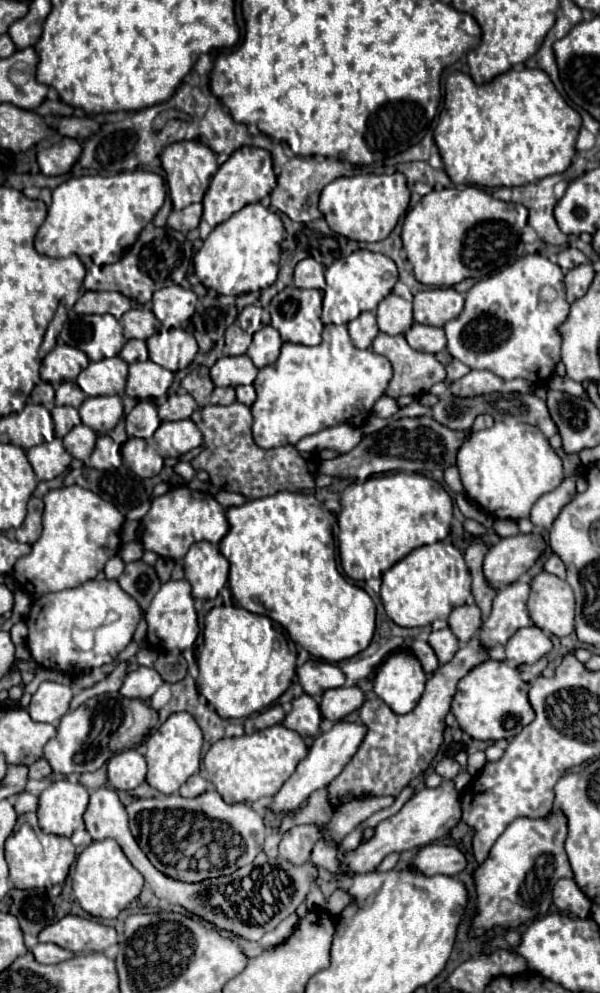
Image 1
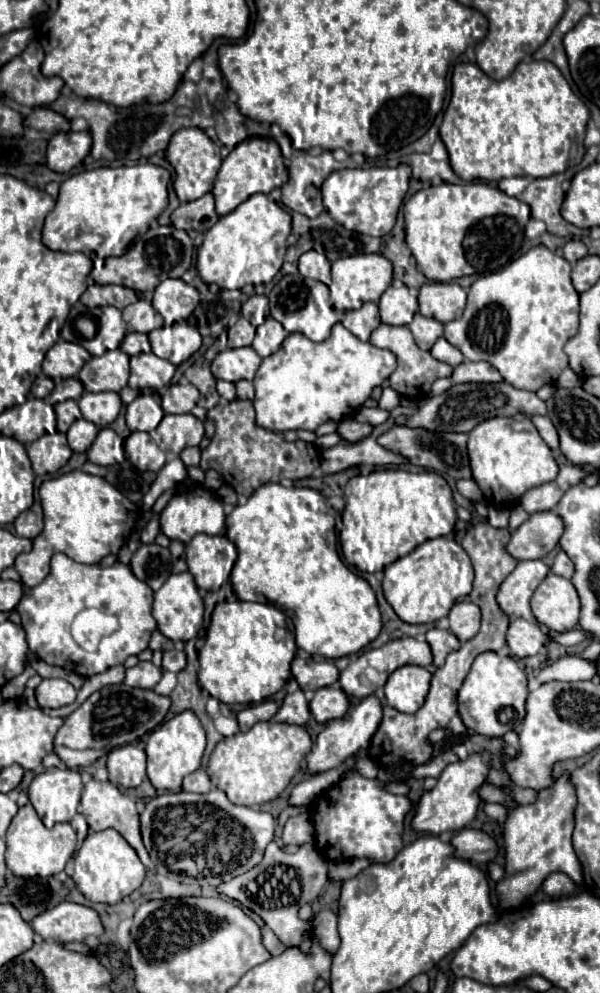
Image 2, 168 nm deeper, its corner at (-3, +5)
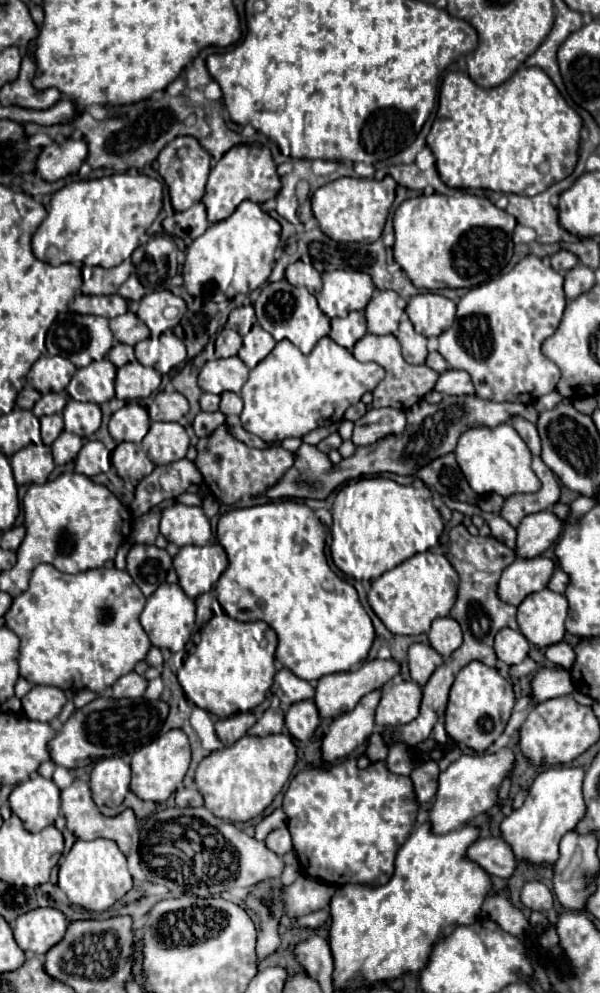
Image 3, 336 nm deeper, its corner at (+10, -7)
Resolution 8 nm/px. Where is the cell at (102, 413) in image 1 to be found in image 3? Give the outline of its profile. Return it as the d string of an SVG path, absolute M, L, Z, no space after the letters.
M68 401L62 411L66 431L88 439L92 437L100 423L102 423L102 411L96 403L80 403L80 401Z

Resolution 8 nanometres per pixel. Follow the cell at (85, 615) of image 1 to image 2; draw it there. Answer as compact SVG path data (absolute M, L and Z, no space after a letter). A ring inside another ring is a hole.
M55 553L51 557L49 575L37 587L25 591L17 603L17 611L23 619L23 629L27 633L27 643L33 655L49 665L71 669L81 677L91 677L107 671L109 667L121 665L129 655L139 655L147 649L151 633L157 629L157 621L151 615L151 605L153 589L145 581L139 581L131 573L129 565L121 561L113 563L111 567L83 565L71 561L63 553ZM87 607L95 607L119 619L117 635L103 639L99 651L95 653L85 653L85 649L73 641L69 631L75 615Z

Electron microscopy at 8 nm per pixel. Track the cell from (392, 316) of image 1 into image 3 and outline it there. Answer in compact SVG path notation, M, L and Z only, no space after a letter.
M376 291L376 295L366 305L368 331L374 335L396 333L402 309L398 307L398 293L394 291Z

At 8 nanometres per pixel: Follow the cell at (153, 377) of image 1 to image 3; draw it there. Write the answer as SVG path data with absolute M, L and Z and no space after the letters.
M138 361L126 363L116 375L116 397L118 399L142 399L150 397L160 387L160 373L152 367L144 367Z

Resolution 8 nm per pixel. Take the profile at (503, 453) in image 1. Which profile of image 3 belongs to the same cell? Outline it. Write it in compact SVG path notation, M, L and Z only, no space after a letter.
M502 423L492 429L490 427L468 429L458 439L454 455L468 485L478 495L498 493L502 497L510 497L516 493L536 493L540 489L540 481L532 471L530 449L510 423Z

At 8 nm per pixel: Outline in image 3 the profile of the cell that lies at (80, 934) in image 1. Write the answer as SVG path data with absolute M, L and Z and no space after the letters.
M52 907L34 909L16 919L14 939L22 951L48 953L50 947L64 939L66 929L68 919L62 911Z

